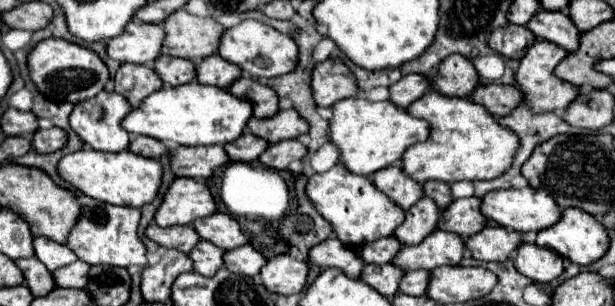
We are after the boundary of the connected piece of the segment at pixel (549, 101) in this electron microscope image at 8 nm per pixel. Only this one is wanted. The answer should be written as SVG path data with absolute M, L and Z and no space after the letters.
M536 40L536 44L528 48L526 56L520 60L520 66L516 70L516 82L524 94L524 100L528 100L534 112L568 108L568 104L576 98L576 92L580 92L580 88L576 88L574 84L568 84L564 80L558 80L558 76L554 76L554 68L560 60L564 60L564 56L568 56L564 48L556 48L556 44L548 44L548 40Z

